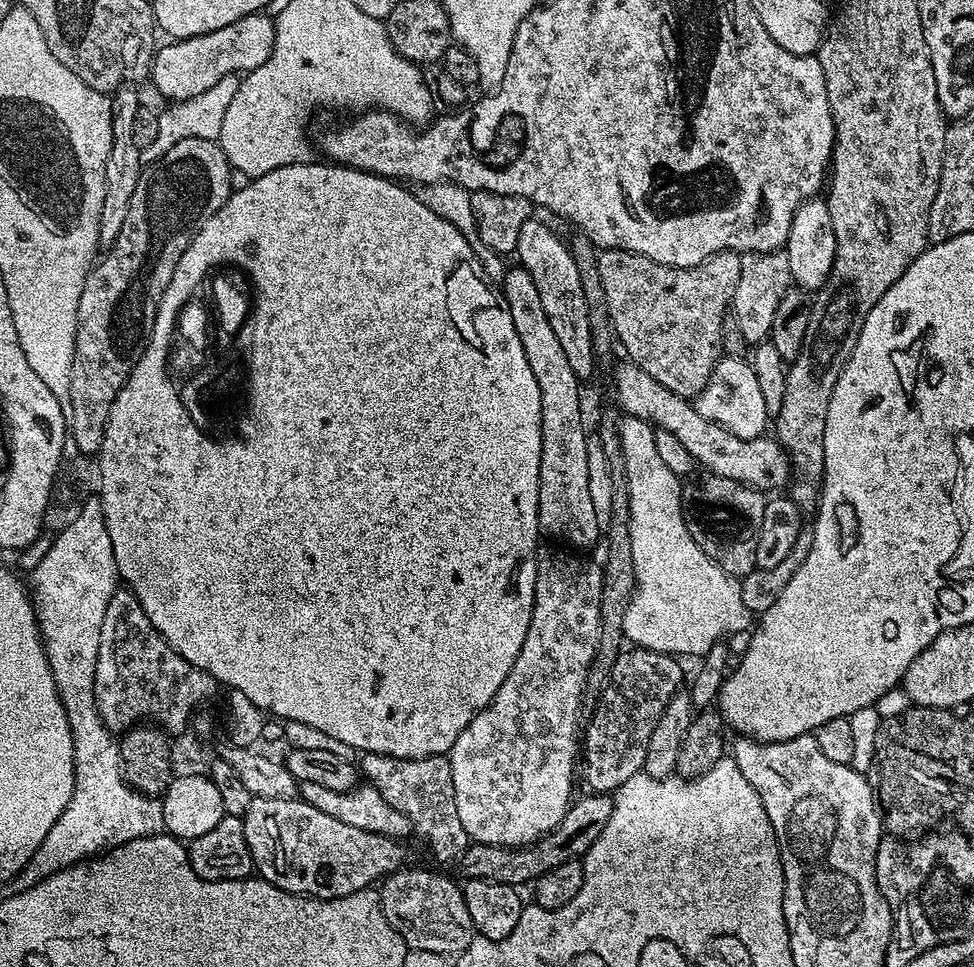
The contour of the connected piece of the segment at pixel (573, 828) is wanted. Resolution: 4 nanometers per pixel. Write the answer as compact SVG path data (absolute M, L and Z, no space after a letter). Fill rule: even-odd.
M587 794L575 801L569 807L568 813L562 818L562 822L555 830L543 836L536 843L526 848L503 848L497 844L469 843L464 849L463 856L458 861L458 867L465 873L465 877L474 880L489 880L490 882L502 882L513 886L520 884L531 885L533 882L554 870L556 866L562 866L564 862L580 860L591 848L594 842L606 830L606 824L610 822L614 800L608 794Z

